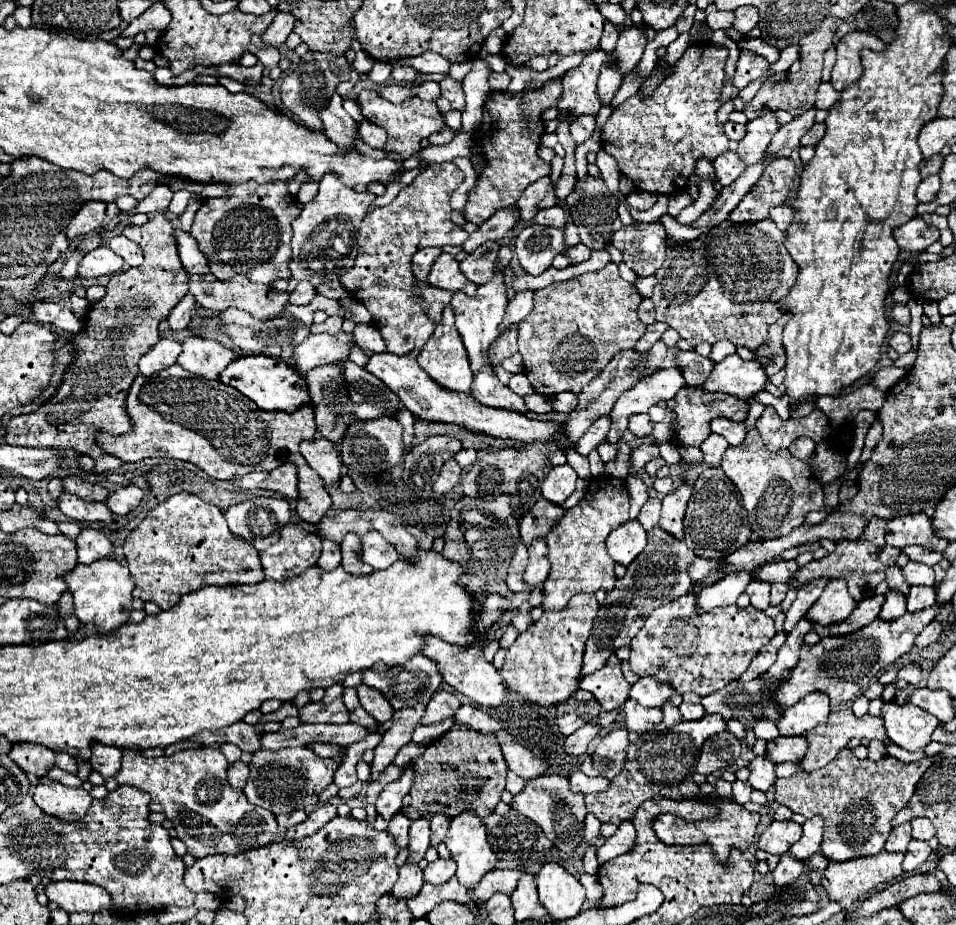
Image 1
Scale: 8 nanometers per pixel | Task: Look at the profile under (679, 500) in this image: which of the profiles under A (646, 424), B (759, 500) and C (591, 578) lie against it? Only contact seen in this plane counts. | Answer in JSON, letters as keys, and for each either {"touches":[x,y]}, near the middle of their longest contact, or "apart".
{"A":"apart","B":"apart","C":"apart"}

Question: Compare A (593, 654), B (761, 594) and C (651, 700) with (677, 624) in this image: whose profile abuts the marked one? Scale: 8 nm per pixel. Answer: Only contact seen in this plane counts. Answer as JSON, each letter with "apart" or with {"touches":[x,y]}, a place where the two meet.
{"A":{"touches":[652,611]},"B":{"touches":[757,608]},"C":{"touches":[662,681]}}

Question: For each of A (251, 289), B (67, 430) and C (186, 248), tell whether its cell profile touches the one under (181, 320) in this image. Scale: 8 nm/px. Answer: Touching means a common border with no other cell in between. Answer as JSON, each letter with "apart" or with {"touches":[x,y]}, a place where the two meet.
{"A":{"touches":[194,297]},"B":{"touches":[177,304]},"C":"apart"}

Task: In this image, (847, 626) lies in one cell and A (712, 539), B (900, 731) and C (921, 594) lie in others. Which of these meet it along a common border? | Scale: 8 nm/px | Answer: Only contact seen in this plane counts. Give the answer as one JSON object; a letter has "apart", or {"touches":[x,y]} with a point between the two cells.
{"A":"apart","B":"apart","C":"apart"}

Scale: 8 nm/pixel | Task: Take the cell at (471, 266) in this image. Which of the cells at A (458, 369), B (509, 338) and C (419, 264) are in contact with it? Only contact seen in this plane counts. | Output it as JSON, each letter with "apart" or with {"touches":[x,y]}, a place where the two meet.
{"A":"apart","B":"apart","C":"apart"}

